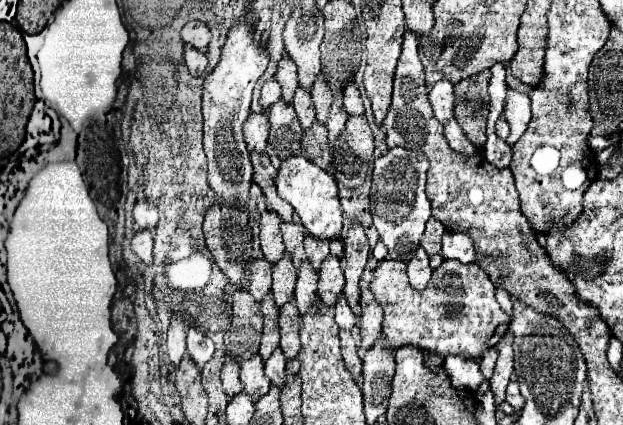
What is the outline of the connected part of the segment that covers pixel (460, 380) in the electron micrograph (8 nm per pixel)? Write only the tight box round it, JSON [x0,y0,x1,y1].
[444,355,484,391]

